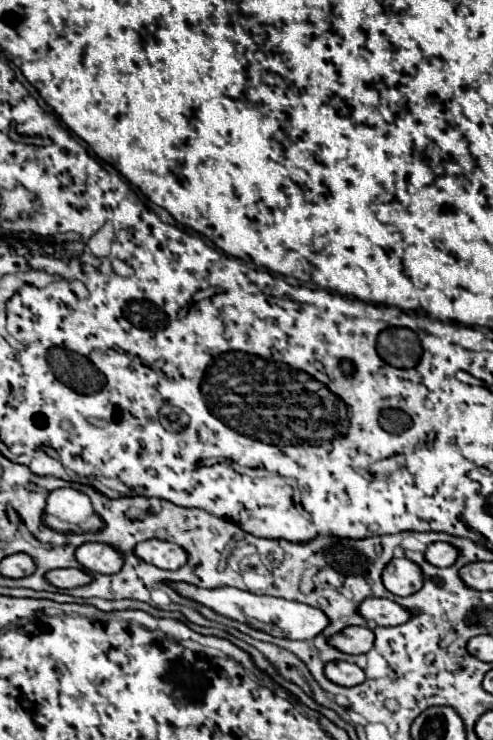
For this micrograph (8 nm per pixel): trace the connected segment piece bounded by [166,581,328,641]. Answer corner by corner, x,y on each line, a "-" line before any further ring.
166,581
166,585
170,589
174,589
178,595
196,601
200,605
210,607
212,611
246,623
254,629
266,631
274,637
284,637
284,639
314,639
326,625
328,619
320,609
314,609
310,605
298,603
298,601
286,601
286,599
278,599
278,597
268,597
268,595
254,595
250,591
242,591
242,589
234,589
234,587
218,587
218,589
202,589
196,585
188,585
188,583
176,583
176,581

